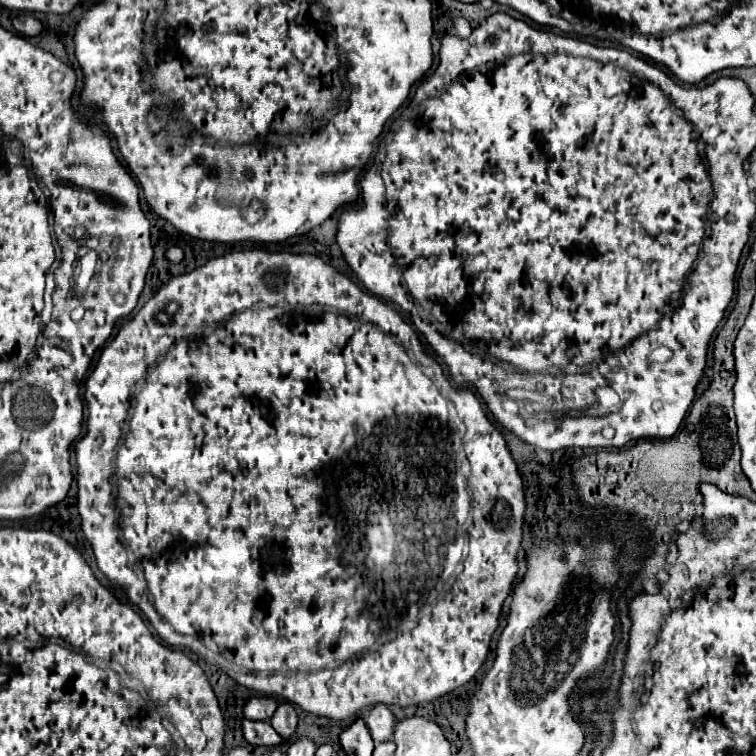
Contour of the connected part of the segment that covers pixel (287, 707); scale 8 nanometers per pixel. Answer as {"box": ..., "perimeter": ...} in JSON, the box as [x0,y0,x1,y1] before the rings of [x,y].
{"box":[270,704,298,738],"perimeter":[[[280,704],[278,710],[274,712],[274,718],[270,720],[272,728],[276,732],[282,734],[282,738],[290,738],[294,732],[296,732],[296,720],[298,720],[298,714],[296,714],[296,708],[292,704]]]}

